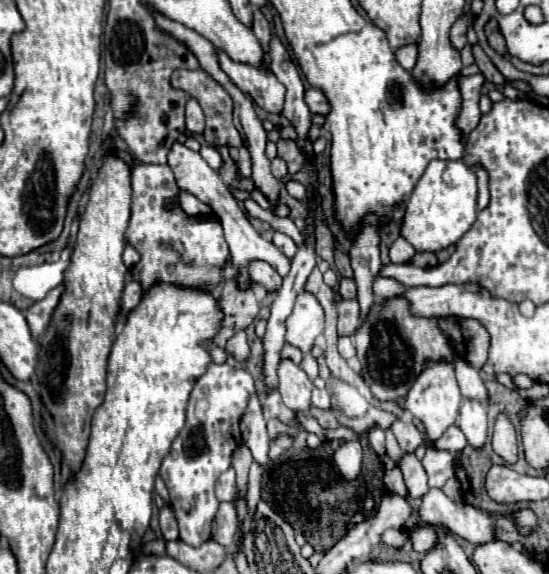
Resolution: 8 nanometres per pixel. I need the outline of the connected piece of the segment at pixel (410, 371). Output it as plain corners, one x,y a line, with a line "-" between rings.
393,296
393,298
383,298
377,300
371,306
371,312
367,318
359,324
359,328
351,336
355,340
357,348
357,358
363,366
363,378
371,386
373,394
377,400
395,400
397,404
403,404
403,398
415,378
421,374
421,366
425,358
447,358
455,360
455,374
457,382
461,388
463,398
475,398
481,402
487,402
487,390
485,384
475,368
471,368
463,358
455,356
453,348
449,346
449,340
443,336
439,328
439,318
437,316
415,316
411,312
411,304
403,300
403,296

